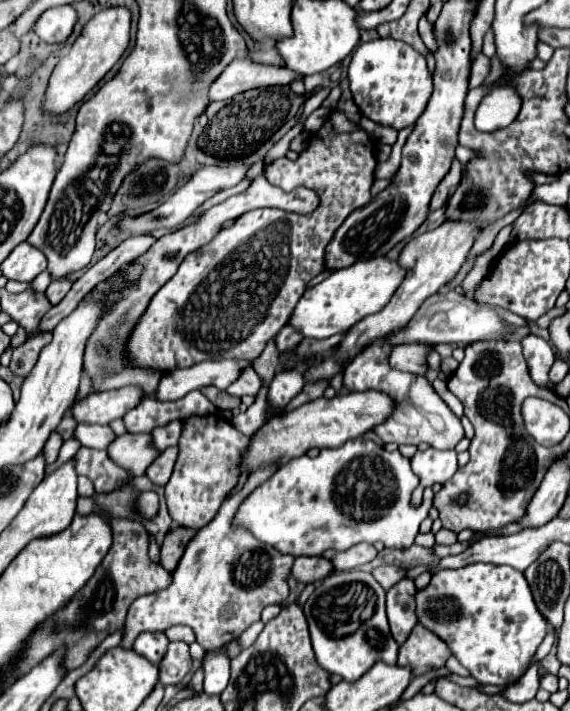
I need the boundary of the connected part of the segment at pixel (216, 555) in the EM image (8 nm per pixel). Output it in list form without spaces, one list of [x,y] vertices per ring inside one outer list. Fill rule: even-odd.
[[[264,466],[264,470],[256,470],[256,474],[248,476],[244,488],[224,500],[212,522],[200,528],[186,544],[186,550],[172,572],[172,584],[166,590],[138,598],[130,606],[124,638],[120,642],[122,648],[130,650],[142,632],[166,632],[170,626],[184,624],[194,630],[196,642],[208,652],[236,640],[250,624],[260,620],[260,612],[268,604],[284,604],[290,594],[288,578],[294,558],[258,542],[246,530],[232,528],[232,516],[236,514],[242,498],[248,496],[252,488],[266,482],[274,472],[276,470],[268,470],[268,466]]]

